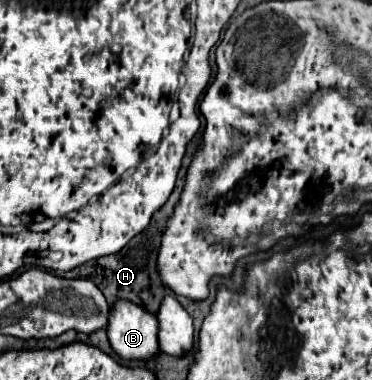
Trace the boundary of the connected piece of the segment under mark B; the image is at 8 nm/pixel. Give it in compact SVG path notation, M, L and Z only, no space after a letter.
M117 299L113 303L107 337L113 351L127 361L149 359L159 353L157 317L129 299Z

